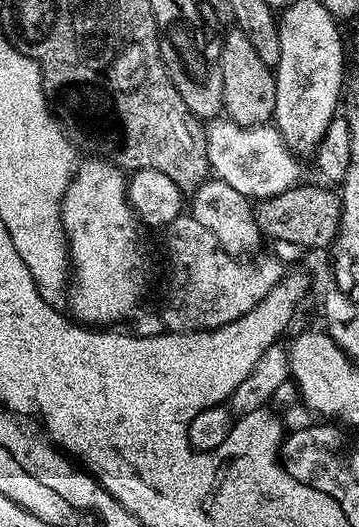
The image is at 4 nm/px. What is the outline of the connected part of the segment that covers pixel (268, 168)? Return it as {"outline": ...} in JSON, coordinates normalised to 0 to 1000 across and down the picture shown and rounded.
{"outline":[[[596,224],[571,243],[571,275],[591,332],[632,345],[632,353],[655,353],[655,361],[680,372],[763,372],[827,355],[841,340],[830,298],[794,275],[794,264],[769,241],[669,243],[643,226]]]}

